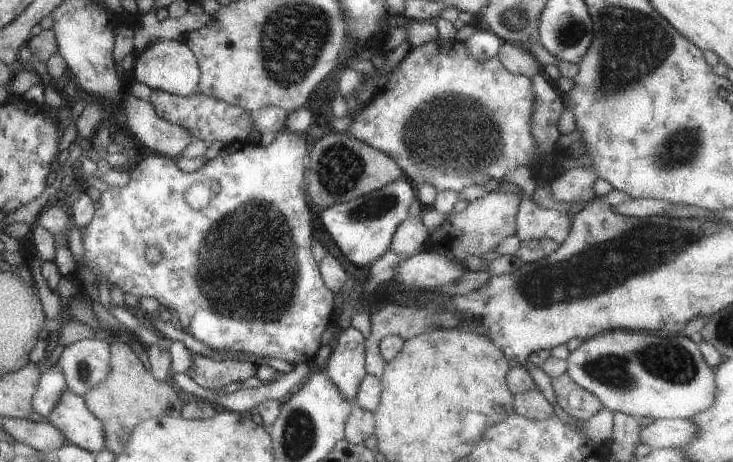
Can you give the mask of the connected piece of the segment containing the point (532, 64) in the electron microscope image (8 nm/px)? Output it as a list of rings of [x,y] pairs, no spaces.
[[[503,42],[498,48],[496,57],[501,66],[511,74],[531,78],[541,72],[540,65],[533,54],[520,45]]]

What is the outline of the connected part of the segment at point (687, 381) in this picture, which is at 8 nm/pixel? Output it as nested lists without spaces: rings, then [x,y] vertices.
[[[608,330],[585,339],[572,351],[566,362],[567,376],[578,386],[595,395],[611,413],[653,419],[690,419],[711,406],[715,398],[714,372],[703,360],[697,344],[680,333],[663,335],[655,332]]]

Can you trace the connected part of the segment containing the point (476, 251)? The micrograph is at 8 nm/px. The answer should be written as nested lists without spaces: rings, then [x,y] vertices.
[[[517,186],[515,189],[490,191],[481,198],[469,201],[464,210],[447,213],[439,226],[427,231],[426,249],[459,263],[465,262],[471,254],[480,257],[493,252],[504,238],[515,235],[514,216],[522,193]]]

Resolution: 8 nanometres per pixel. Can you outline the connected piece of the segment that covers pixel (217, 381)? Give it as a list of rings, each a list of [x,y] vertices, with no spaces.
[[[191,352],[191,366],[184,373],[197,386],[215,390],[230,382],[243,382],[255,374],[257,365],[251,361],[222,360]]]

